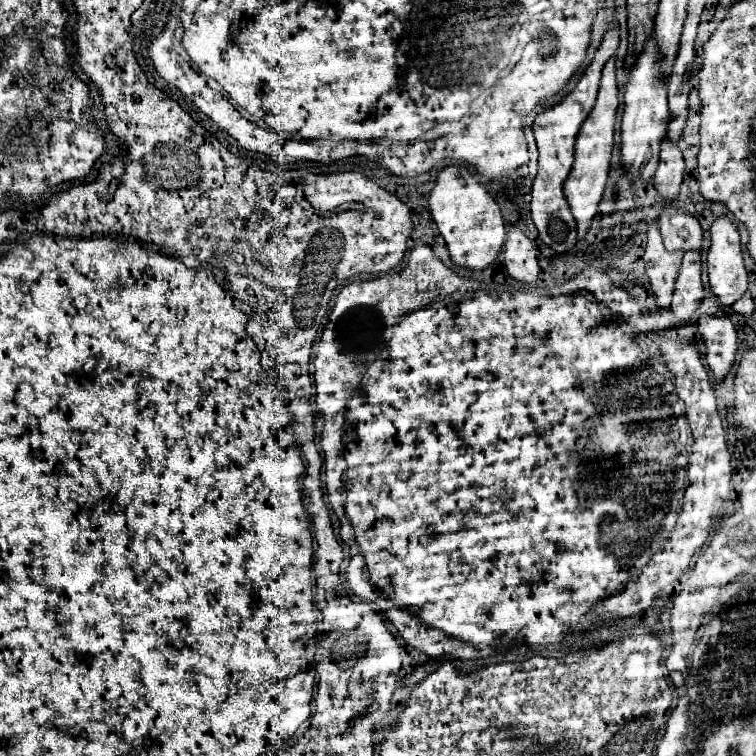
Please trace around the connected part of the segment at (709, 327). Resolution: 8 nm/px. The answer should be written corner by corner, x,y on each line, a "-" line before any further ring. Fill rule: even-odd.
707,316
697,322
699,334
705,342
705,358
715,374
715,380
723,380
735,362
737,332
727,316

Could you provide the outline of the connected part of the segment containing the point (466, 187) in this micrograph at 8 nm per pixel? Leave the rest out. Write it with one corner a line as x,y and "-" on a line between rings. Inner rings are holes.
445,166
439,170
429,194
429,210
455,264
471,270
483,270
497,260
505,240
505,220
495,198
481,182
475,180
467,166

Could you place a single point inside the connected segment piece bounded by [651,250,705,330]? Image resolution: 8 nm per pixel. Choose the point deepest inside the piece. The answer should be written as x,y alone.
688,292

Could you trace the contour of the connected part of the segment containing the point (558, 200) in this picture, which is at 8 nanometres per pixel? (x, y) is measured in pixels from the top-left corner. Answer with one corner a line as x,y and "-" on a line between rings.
609,24
599,48
595,50
593,62
587,66
587,70
579,78
577,86
573,88
573,92
569,92
555,106
549,106
543,112
539,112
535,116
535,122
533,122
533,134
535,134
535,140
537,140
537,148
539,148
539,170
537,170
537,176
533,180
533,190
531,190
531,196
533,196
533,200
531,200
531,218
533,218
533,222
539,230
539,238
547,246
557,250
559,254
571,250
577,242
577,224
573,220
571,208
569,208
569,204
565,200
565,194
563,194
563,182
567,180
567,176
571,172
571,166
573,166
575,136
577,136
583,120
587,118
587,114
591,112
591,108
595,104
603,64
615,54
617,46
619,46
619,26

